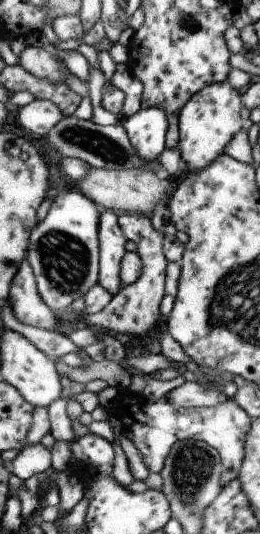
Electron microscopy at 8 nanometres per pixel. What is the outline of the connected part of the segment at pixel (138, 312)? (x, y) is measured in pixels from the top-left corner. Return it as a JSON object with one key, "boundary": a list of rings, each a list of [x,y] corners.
{"boundary":[[[120,213],[120,222],[123,231],[127,235],[127,239],[137,243],[138,253],[141,255],[145,263],[143,275],[141,279],[133,285],[129,285],[121,291],[120,295],[114,297],[113,302],[103,313],[97,315],[88,315],[85,323],[88,330],[93,327],[102,327],[109,331],[117,331],[117,333],[125,333],[126,336],[135,335],[135,337],[143,337],[153,333],[161,319],[163,319],[163,311],[161,305],[167,295],[167,279],[170,261],[165,251],[166,234],[155,229],[151,215],[143,213]]]}

